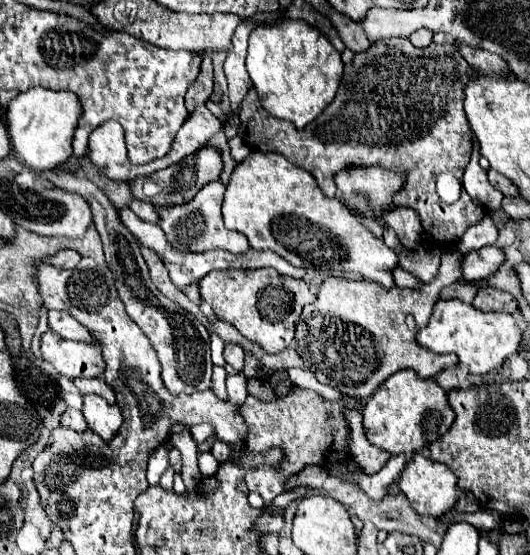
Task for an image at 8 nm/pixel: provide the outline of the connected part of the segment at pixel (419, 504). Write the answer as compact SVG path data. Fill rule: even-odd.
M415 452L407 464L405 464L405 470L401 472L401 478L399 478L399 488L403 490L403 494L407 496L409 504L421 514L421 516L433 516L433 518L439 518L443 516L445 512L449 512L453 508L453 502L457 500L457 494L459 494L459 488L457 488L457 482L455 482L455 474L451 470L447 470L447 466L423 456L421 452Z

